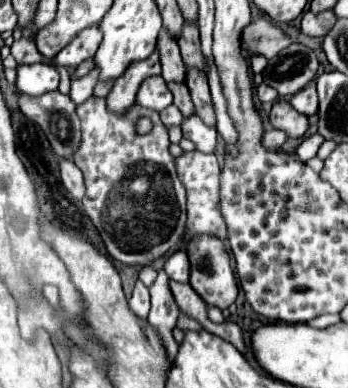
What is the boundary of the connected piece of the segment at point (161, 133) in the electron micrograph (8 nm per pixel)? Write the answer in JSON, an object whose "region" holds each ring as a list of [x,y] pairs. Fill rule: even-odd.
{"region":[[[91,96],[87,102],[77,106],[77,116],[81,120],[81,144],[73,154],[73,160],[83,172],[85,178],[85,196],[83,208],[95,228],[99,230],[107,252],[111,258],[123,264],[151,264],[157,258],[171,254],[185,230],[187,208],[185,208],[185,188],[177,178],[177,170],[173,166],[173,156],[169,154],[169,136],[167,128],[159,118],[159,112],[147,110],[139,104],[129,108],[129,114],[113,114],[107,108],[105,98]],[[139,116],[147,116],[153,120],[153,130],[145,136],[135,134],[135,122]]]}

